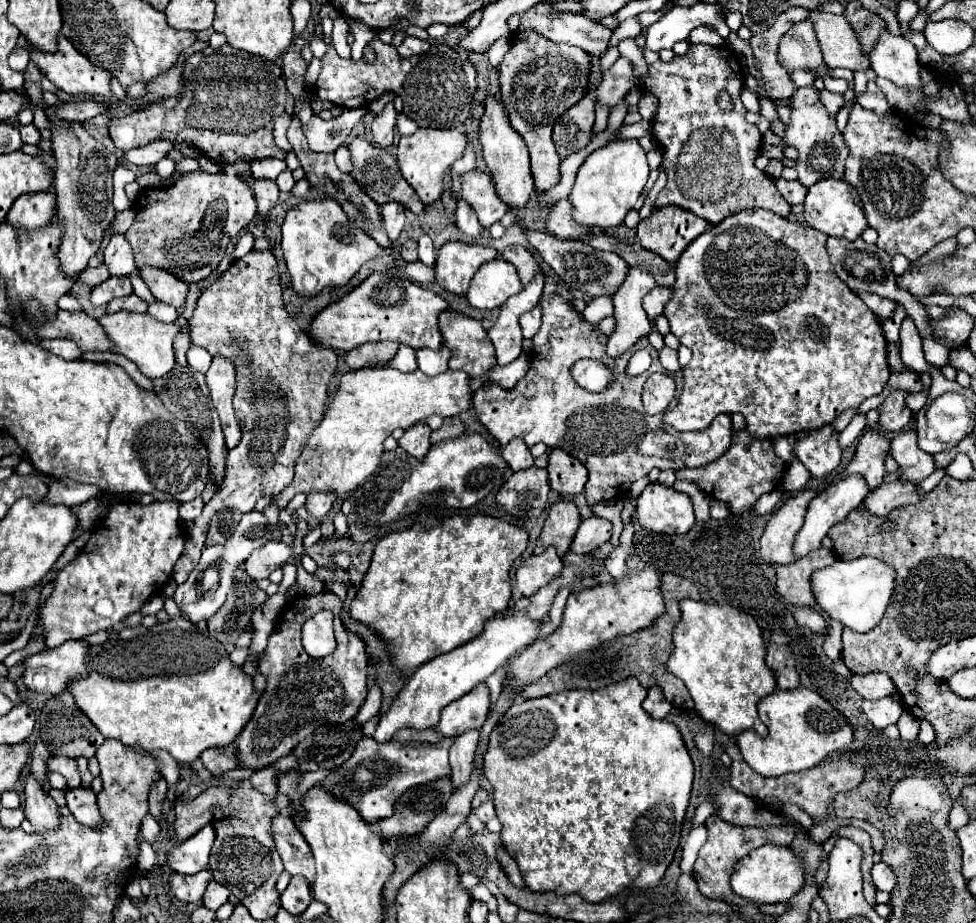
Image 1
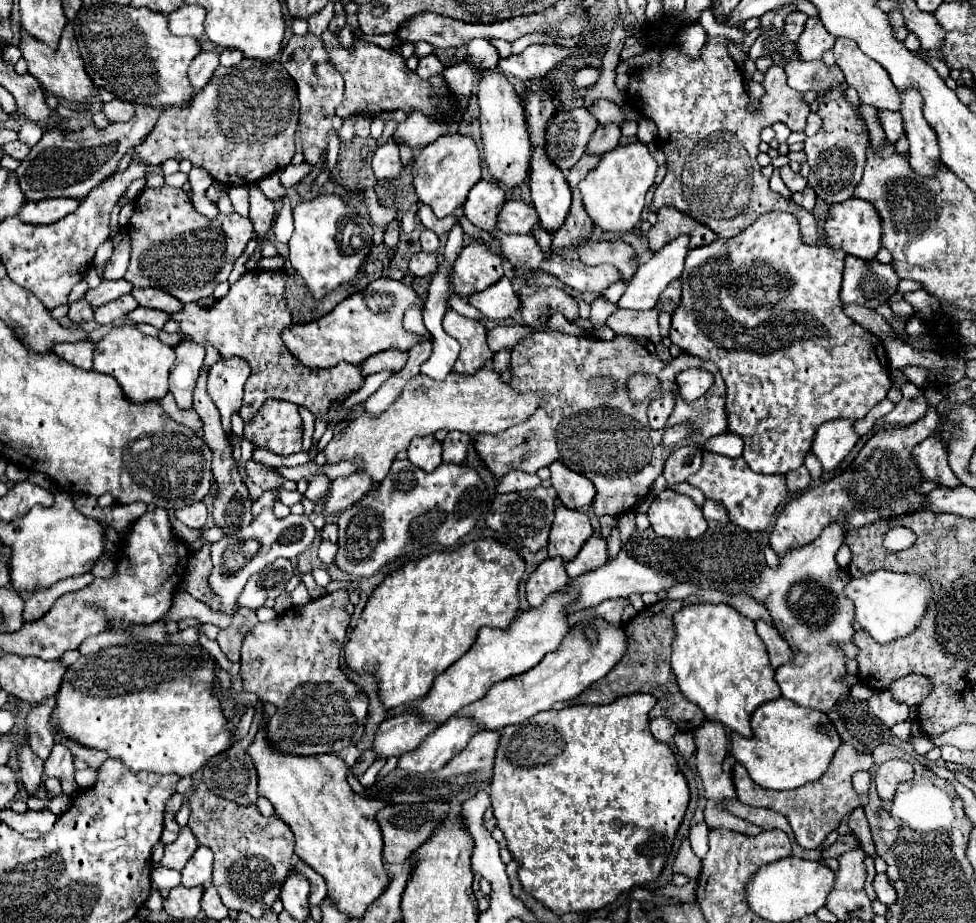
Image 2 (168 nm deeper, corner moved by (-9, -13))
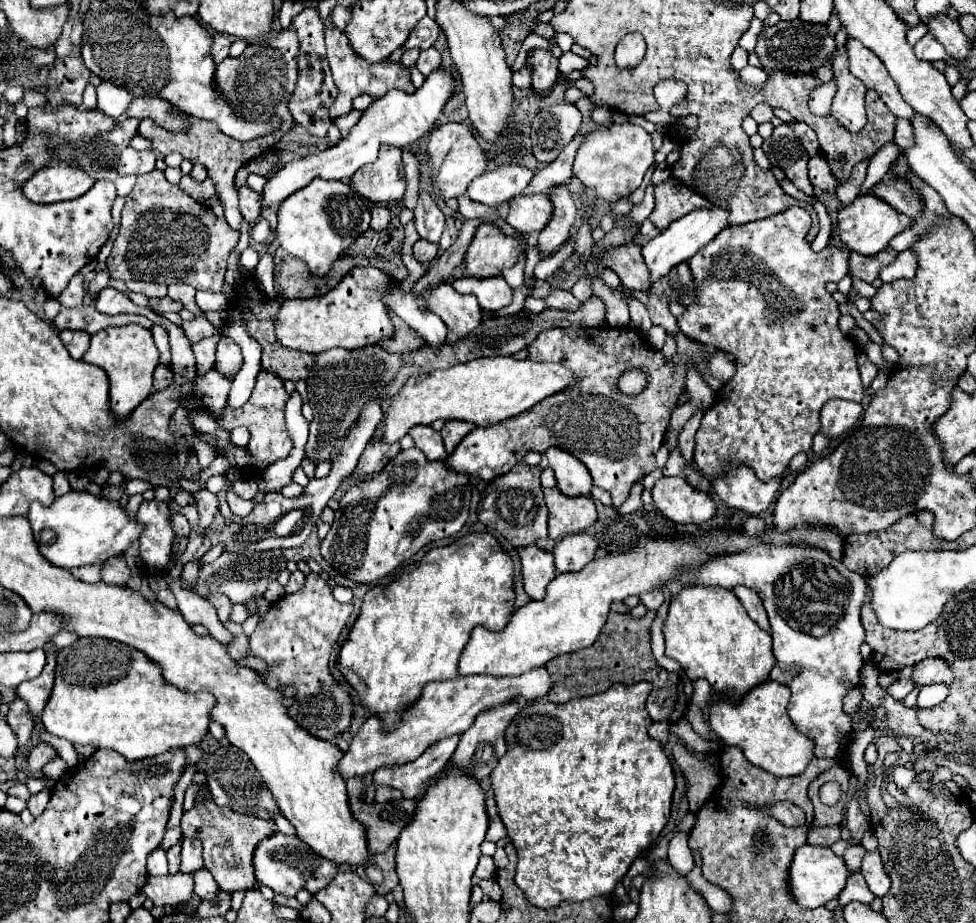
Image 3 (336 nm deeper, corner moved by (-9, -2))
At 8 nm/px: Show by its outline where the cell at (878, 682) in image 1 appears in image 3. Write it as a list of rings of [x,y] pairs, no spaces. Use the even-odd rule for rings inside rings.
[[[923,659],[915,665],[913,671],[915,685],[931,685],[931,683],[953,683],[953,671],[943,659]]]

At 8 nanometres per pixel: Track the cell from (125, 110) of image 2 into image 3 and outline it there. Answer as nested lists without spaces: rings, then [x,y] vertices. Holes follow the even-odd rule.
[[[137,97],[131,101],[127,113],[129,113],[129,117],[135,117],[139,121],[149,117],[159,127],[163,127],[165,131],[171,131],[171,133],[181,133],[191,127],[187,113],[175,109],[173,105],[169,105],[169,101],[159,99],[159,97]]]

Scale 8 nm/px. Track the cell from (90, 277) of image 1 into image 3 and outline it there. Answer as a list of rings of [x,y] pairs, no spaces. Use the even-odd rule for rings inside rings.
[[[77,307],[77,309],[61,309],[59,315],[55,317],[55,327],[59,331],[63,329],[75,329],[75,331],[85,331],[89,335],[103,331],[107,327],[122,326],[129,323],[138,323],[147,329],[151,329],[151,321],[145,316],[138,314],[103,315],[95,311],[95,307]]]

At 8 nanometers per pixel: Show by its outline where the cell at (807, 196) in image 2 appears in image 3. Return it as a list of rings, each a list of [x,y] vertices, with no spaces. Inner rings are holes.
[[[783,123],[773,129],[773,135],[763,141],[761,147],[773,167],[779,167],[785,177],[803,193],[813,195],[813,187],[807,177],[809,155],[801,141],[795,137],[793,127]]]

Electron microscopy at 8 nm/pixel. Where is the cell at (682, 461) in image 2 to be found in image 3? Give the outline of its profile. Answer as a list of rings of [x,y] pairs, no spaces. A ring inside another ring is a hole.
[[[705,409],[695,411],[691,415],[691,419],[685,423],[683,431],[679,433],[679,449],[681,449],[681,453],[687,461],[691,461],[691,455],[693,455],[693,449],[695,449],[695,433],[699,429],[699,421],[701,421],[703,413],[705,413]]]

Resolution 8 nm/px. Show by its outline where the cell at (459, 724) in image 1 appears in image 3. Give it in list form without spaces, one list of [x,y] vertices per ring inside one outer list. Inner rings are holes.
[[[447,737],[435,745],[431,745],[419,759],[405,763],[403,767],[381,767],[373,775],[373,783],[377,787],[391,785],[403,793],[407,799],[417,799],[423,785],[433,779],[449,761],[457,747],[459,737]]]

